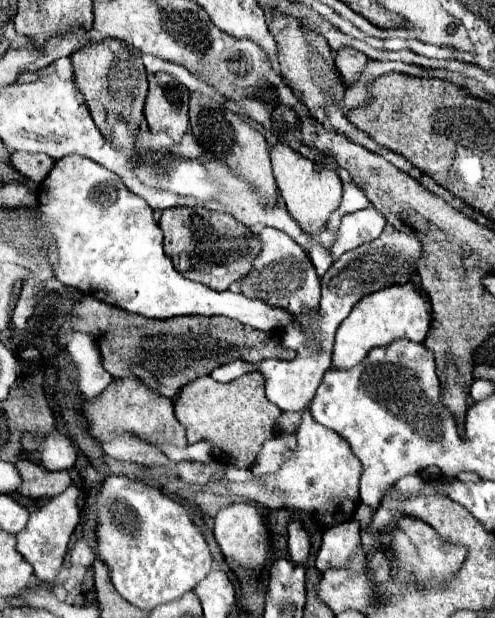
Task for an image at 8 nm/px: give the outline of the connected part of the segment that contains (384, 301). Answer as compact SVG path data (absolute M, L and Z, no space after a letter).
M411 282L405 286L389 286L361 298L351 314L341 322L335 334L333 366L349 368L359 364L375 346L387 346L397 338L423 342L427 336L427 322L431 320L431 302Z

